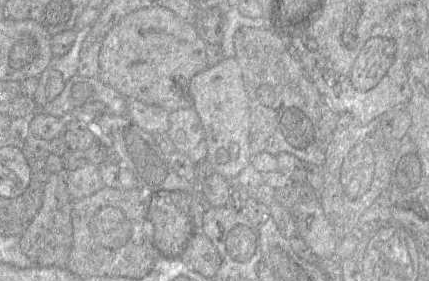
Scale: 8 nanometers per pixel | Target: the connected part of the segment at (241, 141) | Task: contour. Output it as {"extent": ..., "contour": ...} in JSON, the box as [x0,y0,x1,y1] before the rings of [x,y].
{"extent":[189,58,253,181],"contour":[[[224,58],[217,65],[208,66],[191,79],[189,90],[193,101],[193,108],[200,117],[205,133],[207,145],[206,161],[211,165],[214,173],[232,181],[243,169],[251,164],[253,157],[249,144],[251,126],[249,100],[245,90],[242,71],[236,58]]]}

